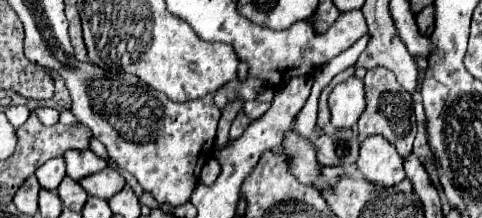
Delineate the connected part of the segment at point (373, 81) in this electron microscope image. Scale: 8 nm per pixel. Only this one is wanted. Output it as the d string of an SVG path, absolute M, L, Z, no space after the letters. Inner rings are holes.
M388 68L368 70L364 84L366 84L366 110L358 120L358 132L364 136L380 134L396 146L402 158L408 156L408 152L412 152L412 142L416 138L416 118L412 98L408 96L408 92L404 92L404 88L400 88L396 76Z

